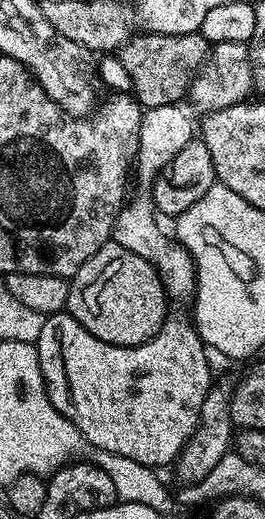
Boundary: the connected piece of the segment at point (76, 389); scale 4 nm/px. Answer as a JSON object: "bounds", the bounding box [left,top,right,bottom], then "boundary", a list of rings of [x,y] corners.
{"bounds":[35,310,214,469],"boundary":[[[63,310],[52,315],[45,315],[42,334],[36,339],[35,346],[40,369],[42,370],[42,378],[44,379],[44,392],[48,400],[84,435],[85,440],[96,448],[101,448],[126,458],[134,458],[134,462],[142,462],[148,468],[159,469],[161,467],[160,464],[171,465],[175,461],[189,438],[196,433],[196,429],[200,426],[200,408],[204,405],[204,399],[207,398],[214,384],[214,381],[212,381],[212,368],[207,364],[209,353],[203,343],[196,342],[189,336],[183,335],[179,328],[165,327],[161,335],[148,340],[145,344],[127,348],[117,344],[107,344],[98,338],[94,338],[94,334],[90,334],[90,330],[83,328],[67,310]]]}

